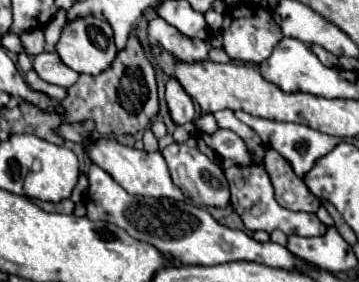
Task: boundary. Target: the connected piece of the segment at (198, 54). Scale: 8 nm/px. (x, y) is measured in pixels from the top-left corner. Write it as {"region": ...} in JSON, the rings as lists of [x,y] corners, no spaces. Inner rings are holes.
{"region":[[[160,16],[148,22],[148,34],[152,40],[164,46],[164,50],[176,54],[176,58],[182,62],[202,62],[208,58],[208,44],[204,40],[184,36]]]}

